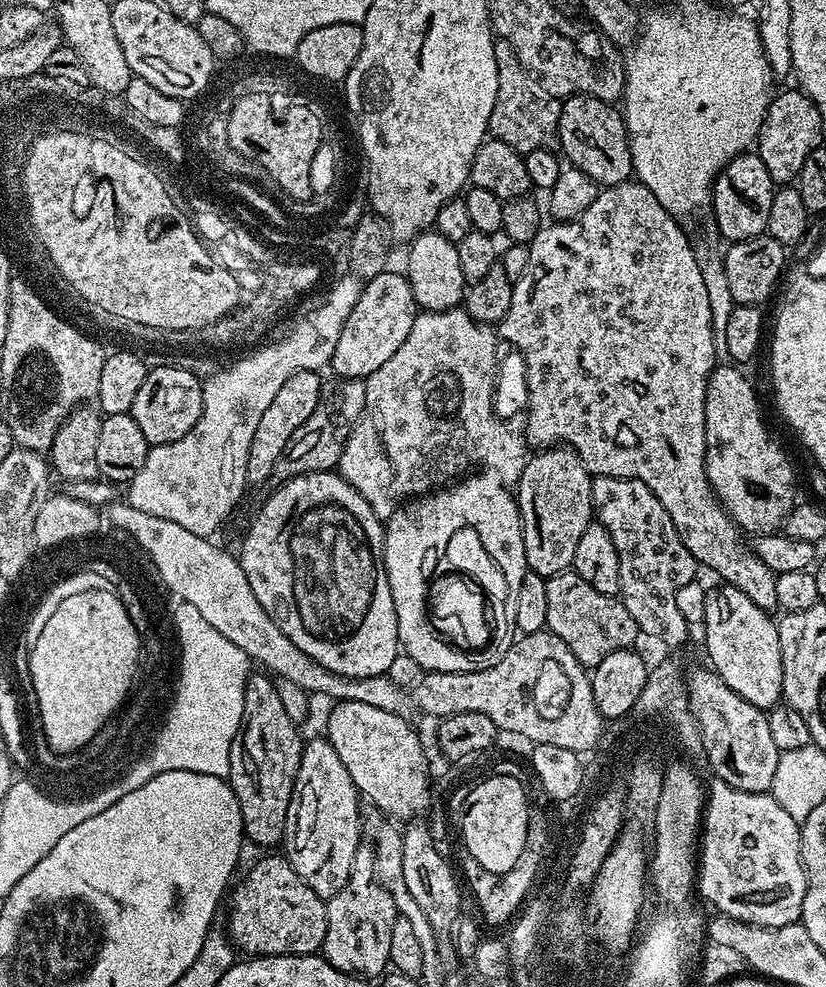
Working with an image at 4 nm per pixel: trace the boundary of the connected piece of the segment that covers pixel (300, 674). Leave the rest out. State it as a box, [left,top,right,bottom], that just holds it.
[106,502,414,718]

